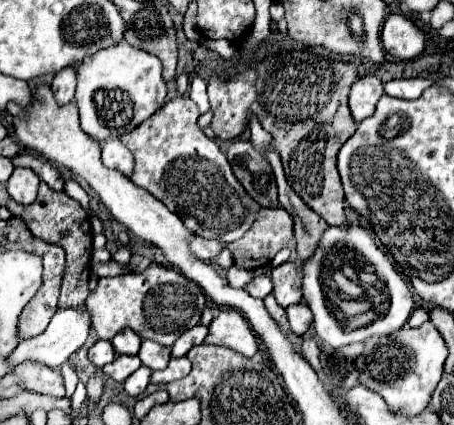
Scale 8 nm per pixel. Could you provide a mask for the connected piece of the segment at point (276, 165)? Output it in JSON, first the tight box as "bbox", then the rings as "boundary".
{"bbox":[264,145,328,261],"boundary":[[[270,145],[268,151],[264,151],[264,157],[270,161],[274,175],[276,175],[276,183],[278,183],[278,197],[280,197],[280,205],[290,211],[292,219],[294,219],[294,237],[298,243],[298,257],[302,261],[312,259],[314,251],[318,249],[318,243],[324,235],[324,231],[328,229],[326,221],[322,221],[322,217],[318,217],[318,213],[314,209],[310,209],[298,195],[296,191],[290,187],[290,183],[284,177],[284,169],[282,169],[282,159],[278,155],[278,151]]]}

